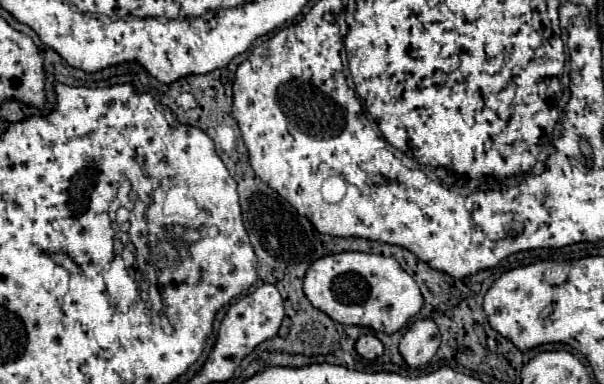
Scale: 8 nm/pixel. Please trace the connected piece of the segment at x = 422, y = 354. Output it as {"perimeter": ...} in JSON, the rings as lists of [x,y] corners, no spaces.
{"perimeter":[[[418,319],[400,341],[400,353],[410,367],[426,365],[440,345],[440,331],[434,319]]]}

